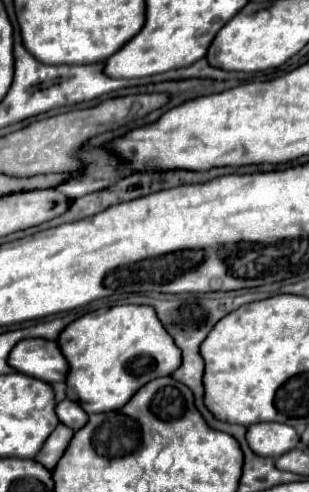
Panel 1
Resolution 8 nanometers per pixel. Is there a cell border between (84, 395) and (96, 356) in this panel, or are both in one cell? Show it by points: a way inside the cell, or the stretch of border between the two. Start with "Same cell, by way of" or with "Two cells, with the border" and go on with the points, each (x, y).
Same cell, by way of (94, 387)

